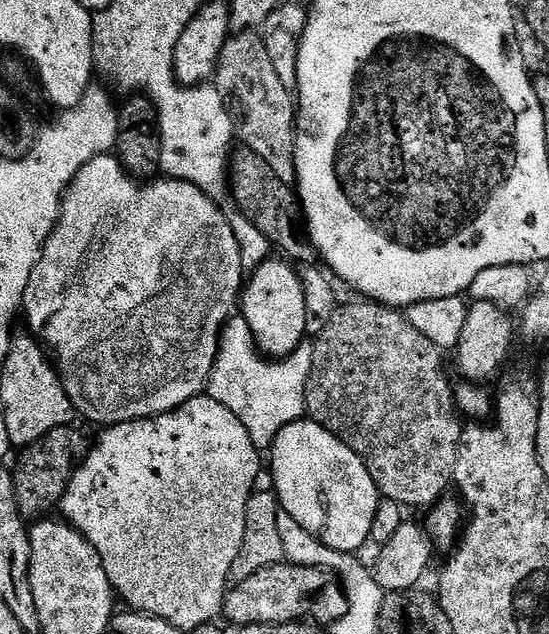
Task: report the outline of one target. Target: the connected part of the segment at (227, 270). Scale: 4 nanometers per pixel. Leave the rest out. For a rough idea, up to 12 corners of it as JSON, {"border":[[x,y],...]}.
{"border":[[86,163],[21,311],[99,425],[204,394],[245,268],[197,185]]}

